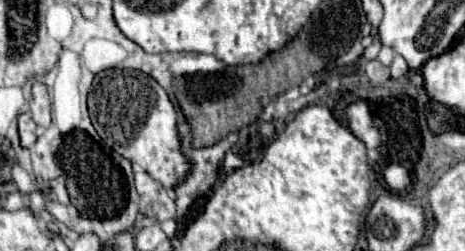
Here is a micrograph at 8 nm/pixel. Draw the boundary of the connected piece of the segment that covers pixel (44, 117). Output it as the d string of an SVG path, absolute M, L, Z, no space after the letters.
M33 82L33 100L31 100L31 116L39 126L49 126L51 124L51 100L47 86L43 82Z

